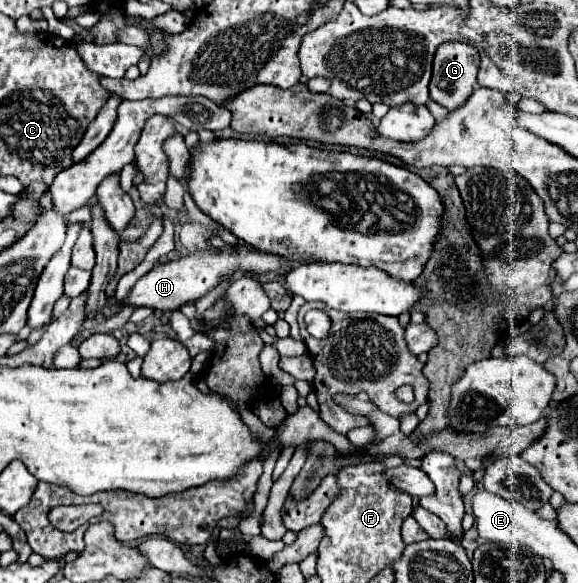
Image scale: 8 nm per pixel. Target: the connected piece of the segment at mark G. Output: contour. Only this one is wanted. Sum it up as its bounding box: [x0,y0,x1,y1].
[430,42,478,110]

